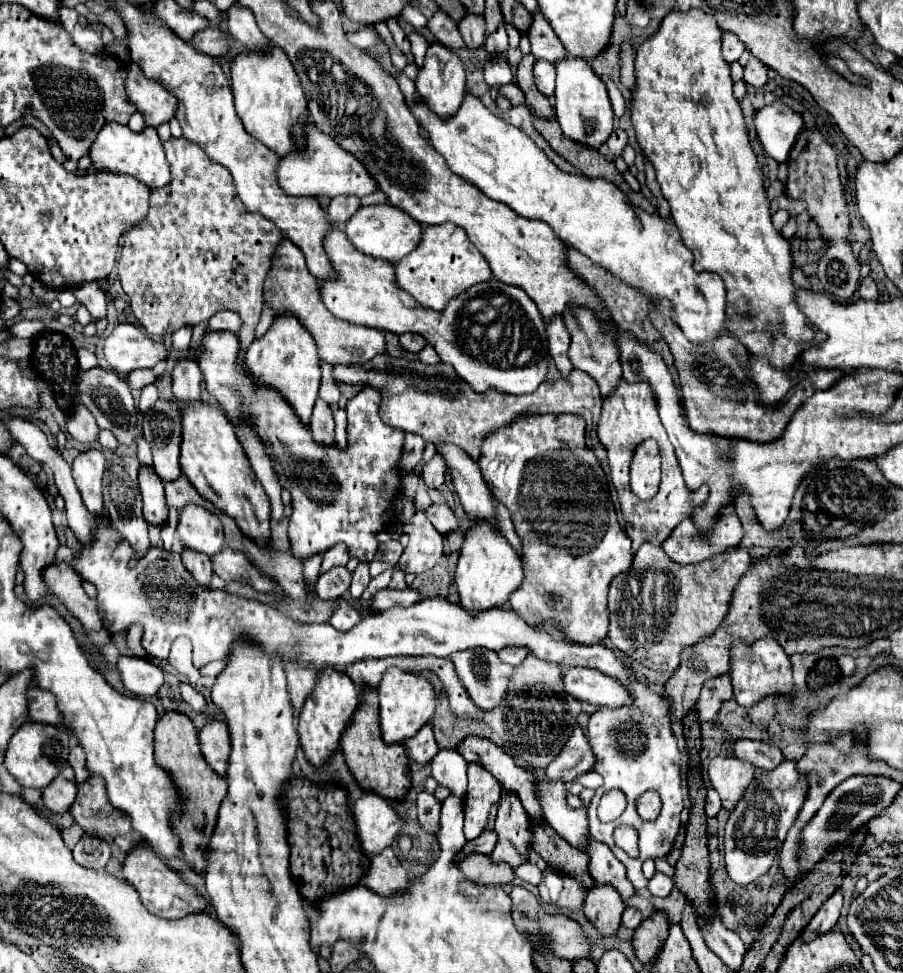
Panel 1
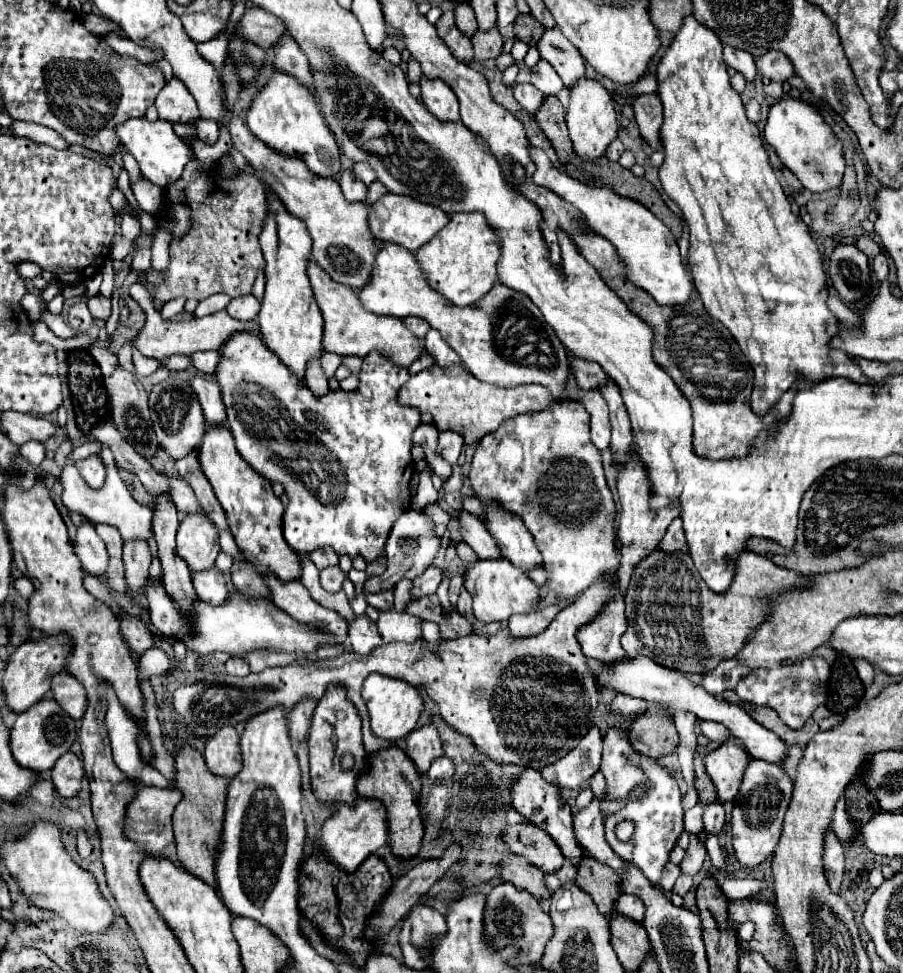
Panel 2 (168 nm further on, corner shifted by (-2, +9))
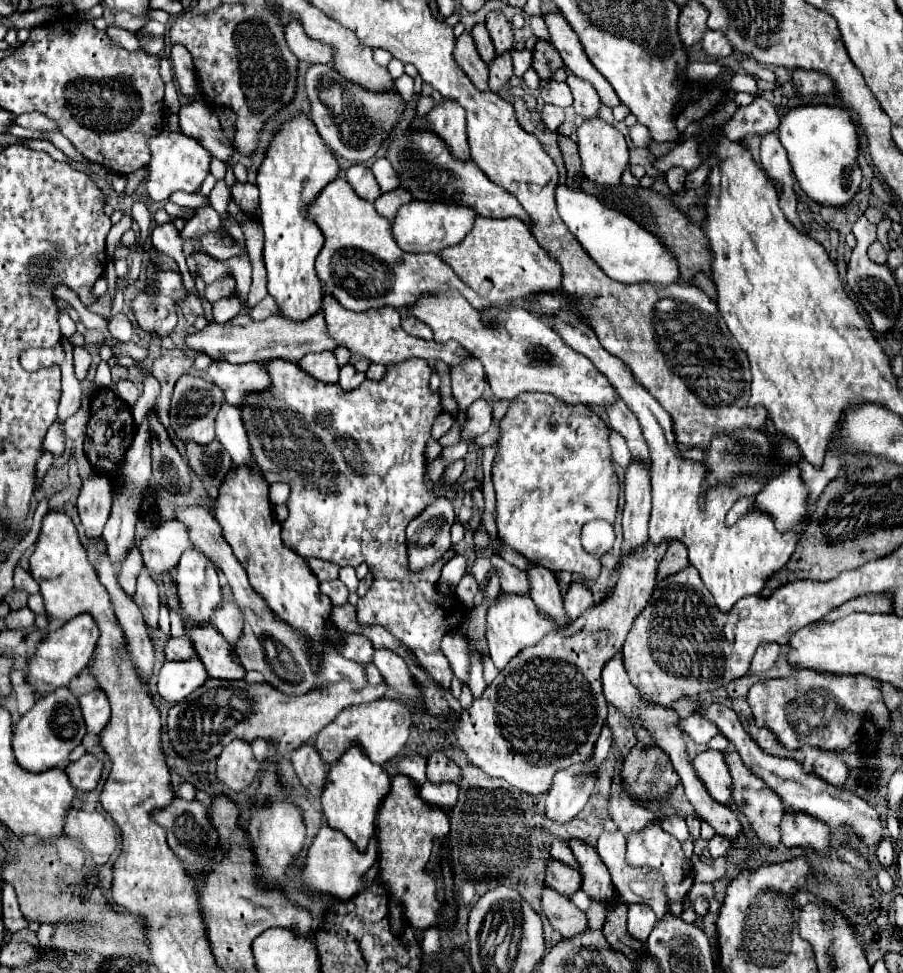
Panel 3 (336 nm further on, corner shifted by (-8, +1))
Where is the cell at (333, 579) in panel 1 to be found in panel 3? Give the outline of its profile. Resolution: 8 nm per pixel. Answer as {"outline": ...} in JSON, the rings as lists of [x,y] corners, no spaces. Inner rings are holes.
{"outline":[[[335,579],[335,581],[323,581],[321,583],[321,593],[329,595],[331,601],[333,601],[333,605],[345,605],[347,597],[349,597],[347,587],[339,579]]]}

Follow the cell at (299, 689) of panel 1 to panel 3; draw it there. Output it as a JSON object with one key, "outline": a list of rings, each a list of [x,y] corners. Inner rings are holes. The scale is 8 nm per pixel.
{"outline":[[[313,745],[299,747],[291,753],[291,763],[303,787],[309,789],[313,797],[321,797],[327,781],[327,765],[321,761],[317,749]]]}

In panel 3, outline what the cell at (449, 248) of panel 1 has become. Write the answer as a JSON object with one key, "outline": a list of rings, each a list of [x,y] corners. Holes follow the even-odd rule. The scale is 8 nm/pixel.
{"outline":[[[477,217],[469,237],[465,237],[457,245],[443,249],[439,255],[451,265],[451,269],[467,287],[495,303],[519,301],[529,293],[537,293],[541,289],[555,291],[561,287],[563,281],[563,271],[559,263],[549,257],[549,253],[531,235],[529,227],[517,217]]]}

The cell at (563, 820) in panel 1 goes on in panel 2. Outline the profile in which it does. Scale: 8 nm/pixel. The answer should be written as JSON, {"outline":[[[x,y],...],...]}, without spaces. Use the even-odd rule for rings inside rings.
{"outline":[[[593,798],[591,803],[577,813],[573,813],[573,831],[579,845],[597,861],[609,865],[617,873],[623,869],[621,857],[615,857],[615,851],[607,845],[603,833],[603,817],[599,811],[599,801]]]}

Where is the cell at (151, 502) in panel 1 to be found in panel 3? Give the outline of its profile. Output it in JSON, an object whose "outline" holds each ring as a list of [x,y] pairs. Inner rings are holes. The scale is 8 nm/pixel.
{"outline":[[[185,625],[185,631],[193,639],[197,655],[203,661],[209,677],[229,681],[239,681],[245,677],[245,669],[237,661],[235,649],[211,625],[205,627]]]}

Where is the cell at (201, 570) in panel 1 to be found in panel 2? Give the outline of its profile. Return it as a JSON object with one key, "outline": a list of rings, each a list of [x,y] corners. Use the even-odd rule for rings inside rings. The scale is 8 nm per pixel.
{"outline":[[[215,567],[203,569],[203,573],[191,573],[191,579],[193,579],[195,591],[199,593],[199,599],[211,605],[221,605],[229,597],[223,573],[217,571]]]}

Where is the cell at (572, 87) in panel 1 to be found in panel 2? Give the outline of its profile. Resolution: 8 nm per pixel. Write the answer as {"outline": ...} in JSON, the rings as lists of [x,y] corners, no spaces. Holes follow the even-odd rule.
{"outline":[[[583,77],[583,81],[575,81],[575,89],[569,89],[569,107],[567,107],[567,127],[569,137],[573,141],[573,149],[585,161],[593,161],[601,157],[607,145],[617,137],[617,113],[615,103],[609,91],[595,79]]]}

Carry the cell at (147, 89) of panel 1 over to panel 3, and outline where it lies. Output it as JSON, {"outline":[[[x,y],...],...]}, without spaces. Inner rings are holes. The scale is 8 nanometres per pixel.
{"outline":[[[191,101],[179,111],[179,127],[185,135],[197,139],[213,157],[229,163],[233,157],[233,143],[227,139],[221,123],[209,105],[203,101]]]}

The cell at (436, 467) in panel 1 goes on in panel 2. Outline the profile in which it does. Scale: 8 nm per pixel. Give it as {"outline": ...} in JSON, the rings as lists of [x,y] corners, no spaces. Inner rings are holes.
{"outline":[[[445,431],[439,435],[439,445],[437,445],[437,453],[451,465],[457,463],[459,455],[463,449],[463,437],[453,433],[453,431]]]}

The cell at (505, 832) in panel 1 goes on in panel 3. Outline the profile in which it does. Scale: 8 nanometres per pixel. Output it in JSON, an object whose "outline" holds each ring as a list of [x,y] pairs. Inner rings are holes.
{"outline":[[[551,859],[547,863],[545,885],[557,889],[557,893],[561,893],[563,897],[571,897],[575,891],[581,889],[581,873],[561,861]]]}

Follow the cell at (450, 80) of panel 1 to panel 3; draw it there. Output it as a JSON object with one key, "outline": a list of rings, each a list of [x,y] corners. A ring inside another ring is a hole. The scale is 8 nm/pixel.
{"outline":[[[443,101],[441,105],[433,107],[425,115],[425,125],[437,133],[449,149],[453,149],[453,157],[469,157],[469,143],[467,143],[467,129],[465,129],[465,111],[455,101]]]}

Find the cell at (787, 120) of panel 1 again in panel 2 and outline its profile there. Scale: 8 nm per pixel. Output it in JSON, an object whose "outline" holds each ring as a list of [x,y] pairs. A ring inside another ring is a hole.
{"outline":[[[793,97],[779,99],[769,109],[769,117],[765,123],[765,141],[775,149],[783,165],[797,175],[805,189],[821,193],[841,185],[845,169],[841,141],[833,135],[833,131],[825,125],[821,115],[811,105]]]}

